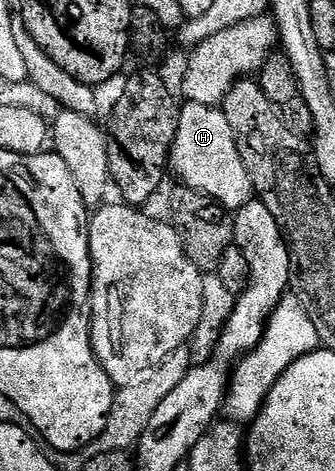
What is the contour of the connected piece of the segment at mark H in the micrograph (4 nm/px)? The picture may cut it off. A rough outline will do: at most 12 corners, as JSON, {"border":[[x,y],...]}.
{"border":[[184,103],[171,147],[178,183],[238,210],[253,198],[233,126]]}

